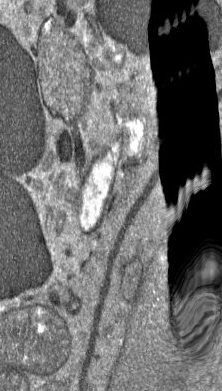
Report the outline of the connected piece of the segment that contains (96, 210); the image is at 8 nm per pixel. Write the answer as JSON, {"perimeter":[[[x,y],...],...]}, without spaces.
{"perimeter":[[[106,157],[96,160],[86,172],[78,206],[78,222],[83,231],[90,232],[99,224],[115,176],[115,168]]]}

